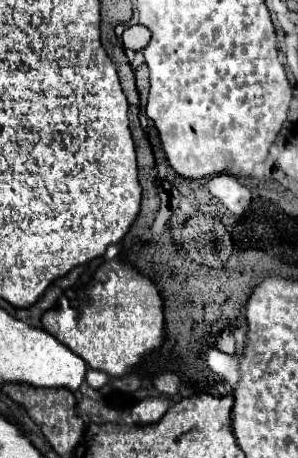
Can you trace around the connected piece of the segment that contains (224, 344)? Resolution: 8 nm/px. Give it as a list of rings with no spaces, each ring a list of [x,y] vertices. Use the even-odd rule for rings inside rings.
[[[225,328],[222,334],[218,336],[214,347],[218,348],[222,352],[234,354],[236,348],[236,341],[233,335],[233,331],[230,328]]]

